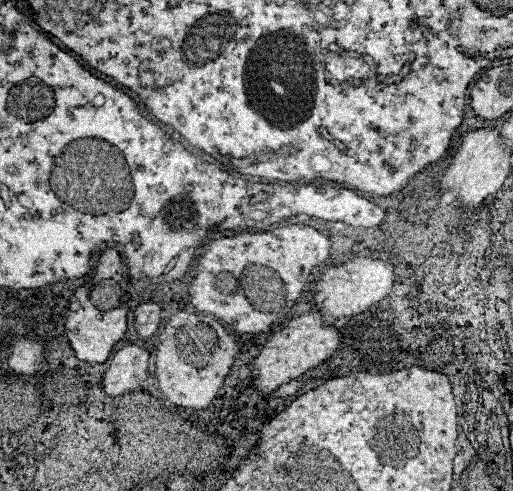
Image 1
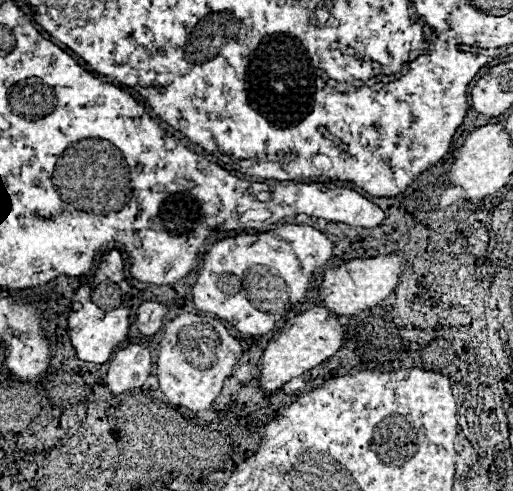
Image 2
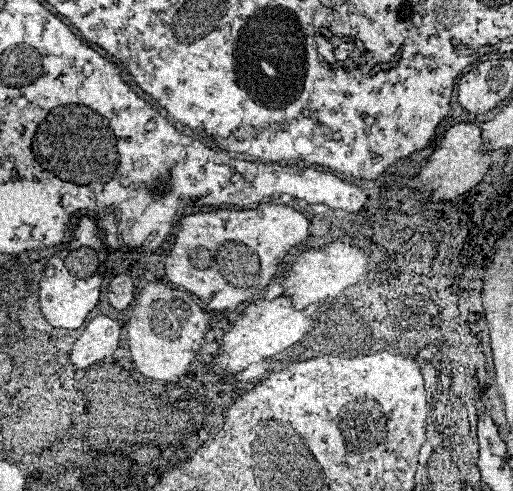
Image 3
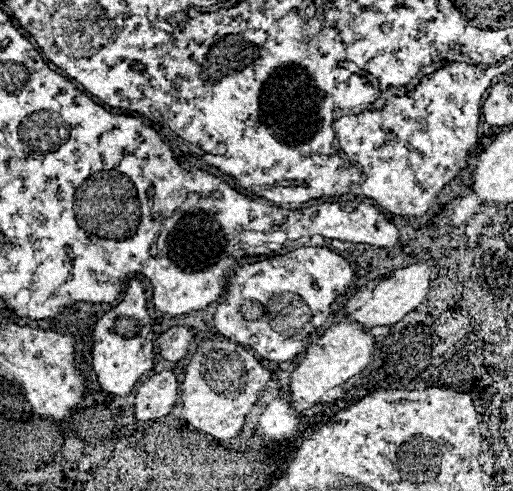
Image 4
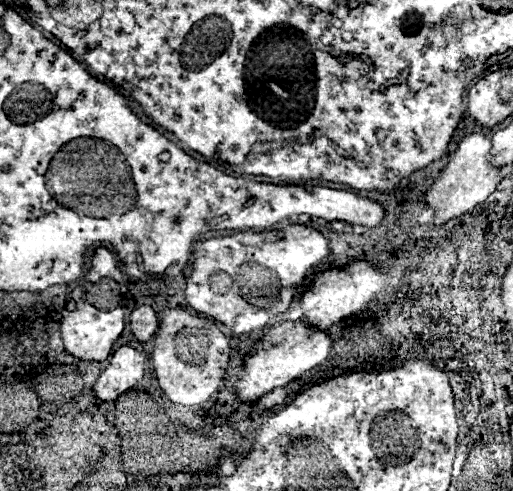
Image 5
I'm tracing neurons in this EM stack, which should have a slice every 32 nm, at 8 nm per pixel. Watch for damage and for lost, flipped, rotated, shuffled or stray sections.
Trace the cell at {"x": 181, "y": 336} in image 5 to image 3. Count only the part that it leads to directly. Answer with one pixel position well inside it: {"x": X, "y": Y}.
{"x": 167, "y": 326}

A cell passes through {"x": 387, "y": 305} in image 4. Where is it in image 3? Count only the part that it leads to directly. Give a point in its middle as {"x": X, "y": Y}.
{"x": 326, "y": 272}

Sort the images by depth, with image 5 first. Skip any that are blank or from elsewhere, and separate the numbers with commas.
5, 3, 1, 2, 4

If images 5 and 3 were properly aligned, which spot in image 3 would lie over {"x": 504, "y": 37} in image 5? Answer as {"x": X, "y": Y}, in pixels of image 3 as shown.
{"x": 496, "y": 30}

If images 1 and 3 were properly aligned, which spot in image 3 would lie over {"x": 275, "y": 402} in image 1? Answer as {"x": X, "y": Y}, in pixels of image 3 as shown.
{"x": 246, "y": 380}

